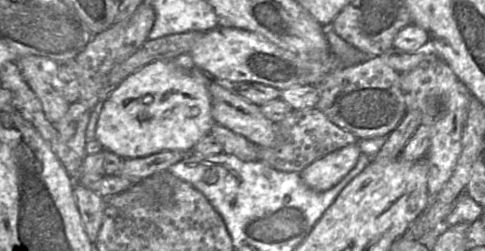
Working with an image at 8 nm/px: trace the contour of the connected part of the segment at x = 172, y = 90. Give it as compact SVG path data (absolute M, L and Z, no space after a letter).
M189 54L146 64L125 78L100 104L95 139L104 149L122 159L142 158L166 150L193 150L195 144L209 134L215 124L209 92L212 80L208 74L193 64Z

